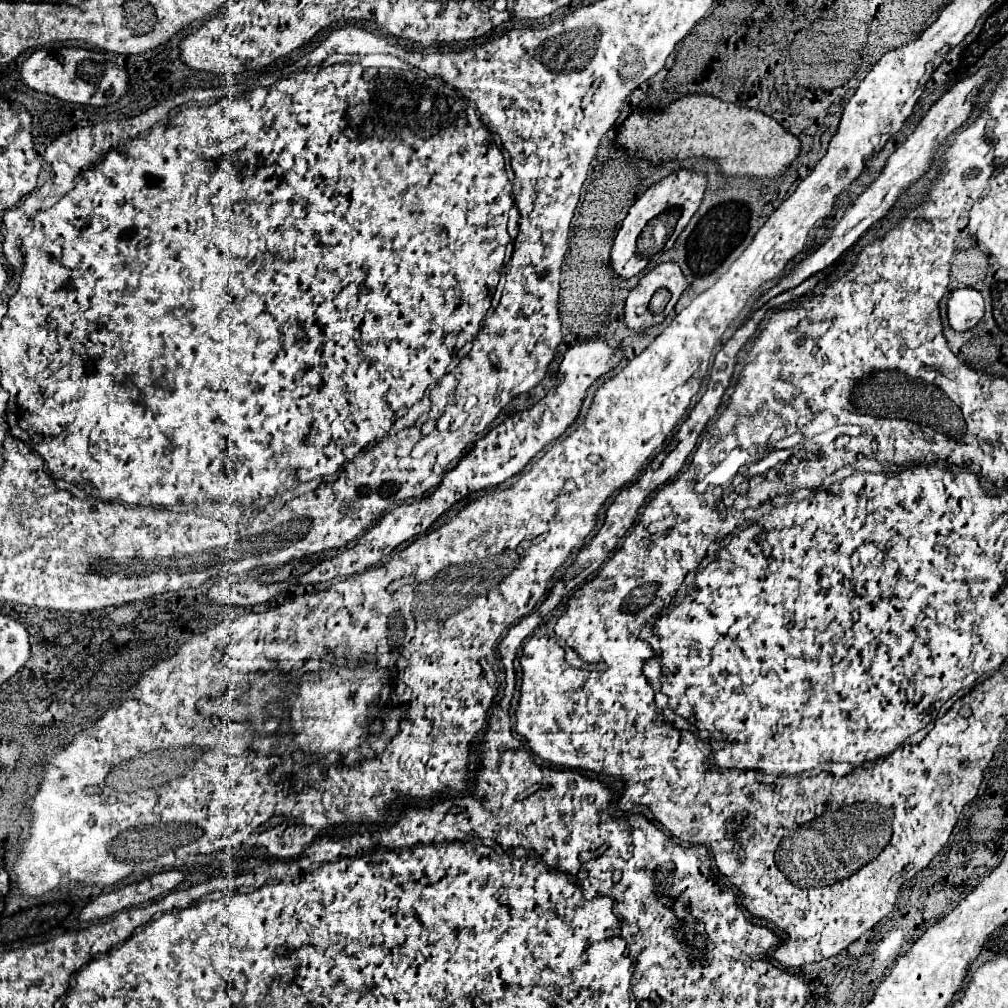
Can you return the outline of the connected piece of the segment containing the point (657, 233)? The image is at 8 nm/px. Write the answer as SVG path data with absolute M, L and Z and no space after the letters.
M679 169L669 177L661 179L659 183L655 183L653 187L649 187L629 209L615 237L611 251L613 271L623 279L641 273L649 263L649 259L637 253L637 239L677 239L685 229L685 225L689 223L689 219L693 217L693 213L697 211L697 207L701 205L705 187L707 187L707 177L701 169Z

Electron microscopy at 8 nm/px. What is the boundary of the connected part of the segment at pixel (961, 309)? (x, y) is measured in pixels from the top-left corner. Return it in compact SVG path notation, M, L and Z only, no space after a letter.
M973 287L955 289L947 299L947 319L951 329L967 331L983 317L983 297Z

